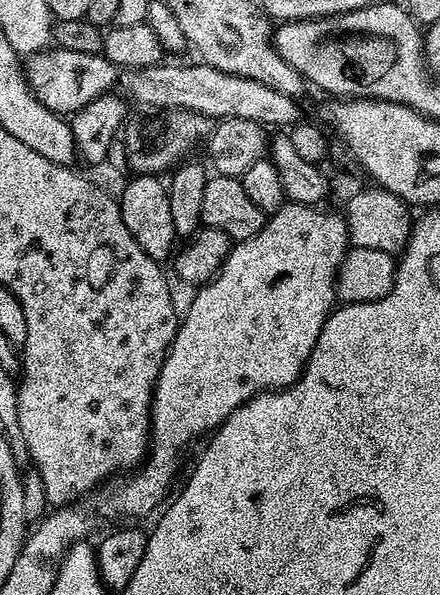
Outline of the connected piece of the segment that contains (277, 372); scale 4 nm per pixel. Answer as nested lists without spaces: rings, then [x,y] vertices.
[[[284,203],[278,212],[270,213],[269,219],[264,223],[262,230],[257,234],[253,234],[253,238],[238,241],[232,247],[231,253],[225,258],[221,271],[196,291],[199,293],[192,298],[191,305],[187,308],[187,313],[182,313],[179,328],[175,331],[173,342],[170,348],[167,349],[167,356],[163,360],[159,376],[155,380],[155,394],[151,402],[149,451],[141,465],[141,470],[132,471],[130,474],[116,475],[114,478],[108,479],[94,493],[95,512],[101,519],[111,520],[114,516],[120,516],[123,519],[120,521],[135,522],[138,521],[135,520],[138,516],[147,516],[155,507],[158,509],[168,499],[167,491],[170,490],[171,483],[174,482],[175,475],[179,472],[179,459],[182,458],[183,451],[190,446],[191,439],[194,436],[204,435],[203,437],[206,437],[214,432],[228,416],[232,416],[241,405],[247,403],[248,400],[252,400],[261,392],[282,390],[294,384],[303,375],[307,359],[311,357],[311,351],[315,348],[315,343],[325,326],[327,317],[331,315],[336,307],[339,263],[342,262],[344,256],[349,251],[346,219],[340,213],[338,216],[335,212],[322,212],[323,210],[322,207],[313,204]]]

